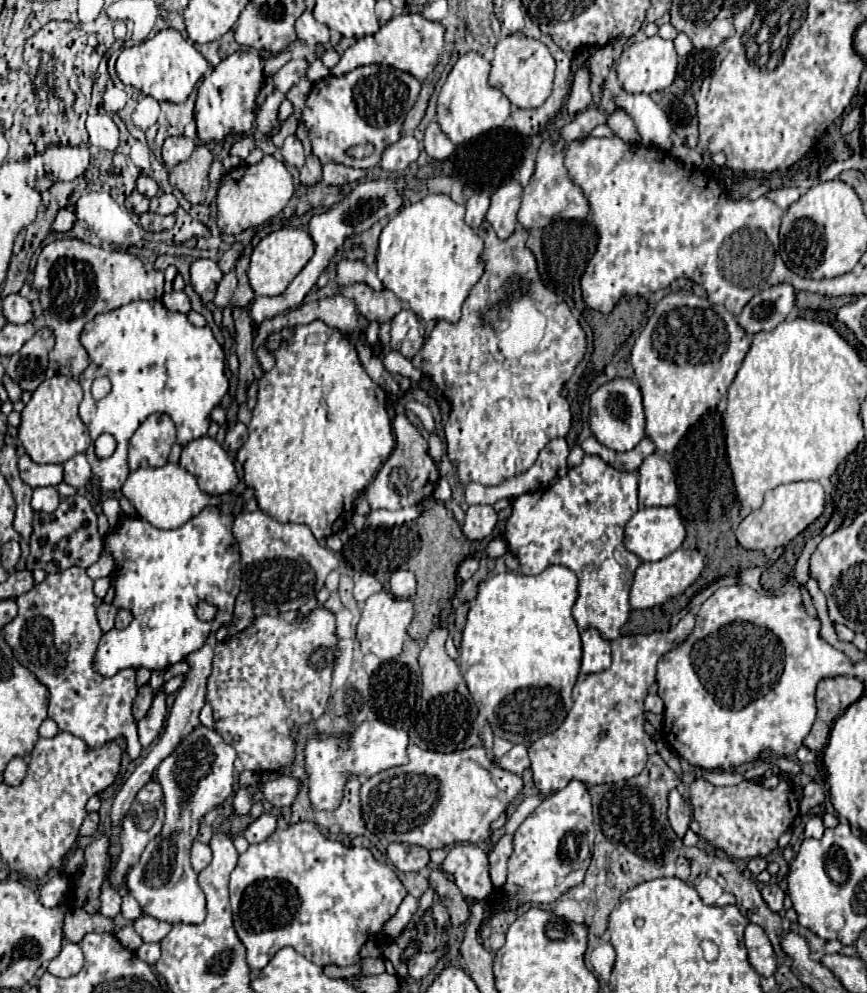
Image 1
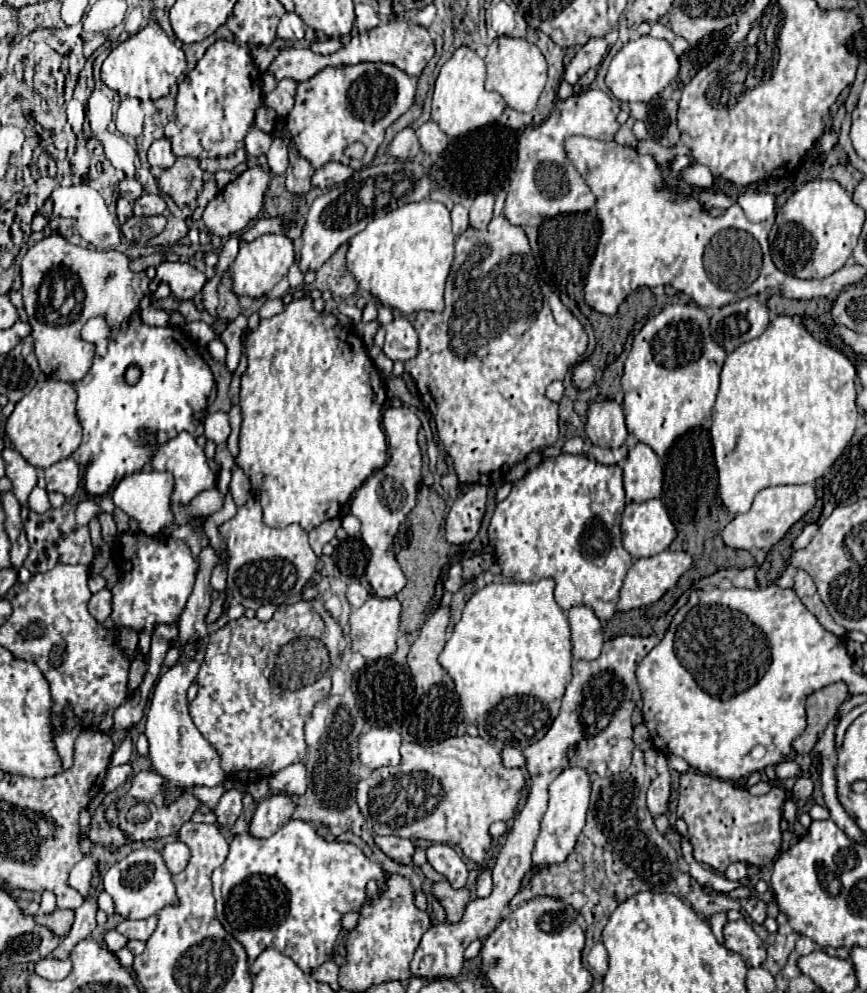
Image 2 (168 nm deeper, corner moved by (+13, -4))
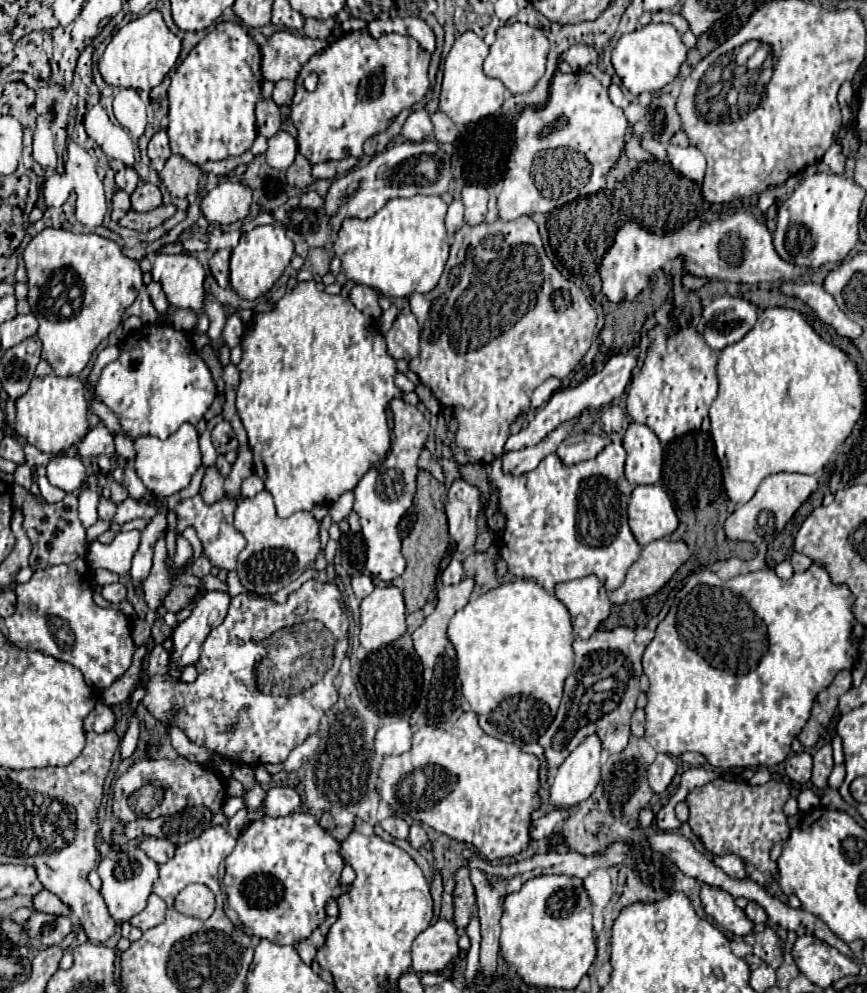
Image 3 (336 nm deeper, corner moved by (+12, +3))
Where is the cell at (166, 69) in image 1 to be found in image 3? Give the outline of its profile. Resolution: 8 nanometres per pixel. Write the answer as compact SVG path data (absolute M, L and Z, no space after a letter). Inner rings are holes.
M154 9L118 29L118 33L106 47L98 63L98 69L102 73L102 79L112 87L150 91L152 87L160 85L168 71L176 65L180 49L182 49L180 39L166 27L160 11Z

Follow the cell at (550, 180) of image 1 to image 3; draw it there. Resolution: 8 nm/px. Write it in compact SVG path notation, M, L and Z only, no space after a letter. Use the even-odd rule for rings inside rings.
M554 73L550 85L550 99L544 109L524 109L516 121L516 153L504 177L504 187L498 195L498 217L514 221L520 215L548 213L568 201L598 193L606 187L606 173L614 159L624 149L626 117L622 109L614 107L608 89L590 73Z

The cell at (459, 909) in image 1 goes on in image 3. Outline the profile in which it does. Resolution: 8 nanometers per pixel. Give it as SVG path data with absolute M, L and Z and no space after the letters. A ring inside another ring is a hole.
M466 867L458 869L454 875L454 881L456 881L456 887L454 887L454 923L458 929L464 929L470 921L470 915L474 913L474 907L476 907L470 871Z

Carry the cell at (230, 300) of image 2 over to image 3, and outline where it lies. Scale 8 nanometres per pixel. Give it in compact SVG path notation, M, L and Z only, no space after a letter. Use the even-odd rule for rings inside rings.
M220 249L210 259L210 271L222 289L230 287L230 253L232 249Z

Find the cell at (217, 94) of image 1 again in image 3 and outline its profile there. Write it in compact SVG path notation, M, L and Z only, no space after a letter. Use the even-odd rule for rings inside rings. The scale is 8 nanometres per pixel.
M220 21L180 63L168 89L170 149L194 165L242 155L256 139L254 105L260 97L260 49L234 21Z

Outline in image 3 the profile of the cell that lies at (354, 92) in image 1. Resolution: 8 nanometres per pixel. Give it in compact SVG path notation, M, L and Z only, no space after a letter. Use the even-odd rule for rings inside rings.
M354 31L334 41L324 53L312 57L302 67L296 79L296 95L290 107L292 107L292 123L298 129L298 151L310 163L340 161L346 157L360 159L364 155L362 145L366 139L384 131L402 109L412 107L424 97L430 85L428 63L430 63L430 53L418 49L418 43L412 37L402 37L396 33L372 39L366 31ZM310 71L318 73L320 77L318 87L314 91L304 89L304 79L308 77Z

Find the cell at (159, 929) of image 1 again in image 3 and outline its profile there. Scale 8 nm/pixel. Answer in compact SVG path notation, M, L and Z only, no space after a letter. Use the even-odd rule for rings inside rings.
M152 893L148 897L146 909L142 913L134 915L132 919L128 919L128 923L138 927L140 931L148 931L148 929L152 929L164 921L164 913L166 913L166 903L156 893Z

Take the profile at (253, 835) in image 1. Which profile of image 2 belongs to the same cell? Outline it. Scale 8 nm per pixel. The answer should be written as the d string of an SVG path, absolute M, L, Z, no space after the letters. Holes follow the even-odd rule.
M283 792L263 798L257 804L257 810L253 814L249 834L257 836L257 838L273 836L279 828L283 828L291 820L293 810L295 810L295 802L291 800L291 796L287 796Z

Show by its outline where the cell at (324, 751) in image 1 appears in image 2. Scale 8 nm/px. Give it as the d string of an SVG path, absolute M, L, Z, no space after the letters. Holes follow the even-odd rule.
M373 728L361 734L359 740L361 762L373 770L381 766L397 766L401 760L399 746L401 746L401 734L397 730Z

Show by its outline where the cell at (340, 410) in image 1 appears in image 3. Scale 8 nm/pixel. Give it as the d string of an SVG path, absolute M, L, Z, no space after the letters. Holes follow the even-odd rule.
M304 281L298 283L290 293L286 293L270 311L254 315L252 327L242 339L242 349L244 357L238 363L240 371L240 385L236 391L236 409L238 415L244 423L244 429L248 433L248 443L254 453L254 473L264 475L264 489L274 497L276 513L278 517L290 517L296 511L310 511L314 505L330 505L334 503L340 493L352 491L362 475L376 463L380 463L388 451L390 451L390 427L386 419L386 407L390 399L400 397L402 391L394 385L394 373L396 373L396 363L386 351L386 341L380 331L376 331L376 321L366 317L362 311L358 311L348 299L340 295L328 295L324 291L316 289L314 281Z

